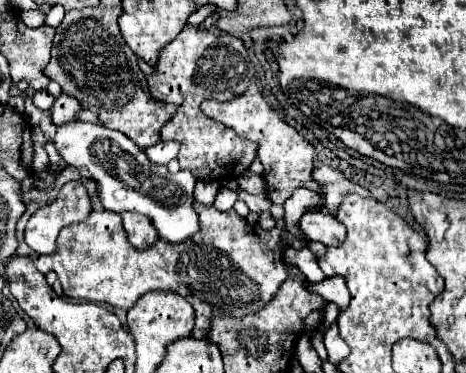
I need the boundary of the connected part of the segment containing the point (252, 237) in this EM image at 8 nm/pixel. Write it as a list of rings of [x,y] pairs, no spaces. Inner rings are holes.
[[[67,166],[59,172],[57,184],[51,192],[41,192],[35,188],[27,190],[23,192],[23,202],[27,204],[27,212],[17,222],[17,256],[31,258],[41,274],[53,270],[59,276],[63,294],[67,298],[105,302],[109,306],[129,310],[137,298],[147,292],[175,292],[193,304],[199,326],[203,326],[203,338],[211,330],[211,318],[255,314],[275,296],[277,288],[287,278],[283,252],[289,244],[285,240],[285,230],[263,230],[259,224],[249,224],[235,210],[219,212],[213,206],[193,202],[193,208],[199,214],[199,230],[191,238],[179,244],[159,240],[149,250],[133,250],[121,226],[121,216],[107,212],[101,206],[101,200],[97,198],[97,184],[93,180],[81,178],[73,166]],[[71,180],[81,180],[87,186],[93,212],[87,220],[61,230],[55,254],[37,254],[23,242],[25,224],[37,208],[53,202],[57,190],[61,190],[61,186]]]

